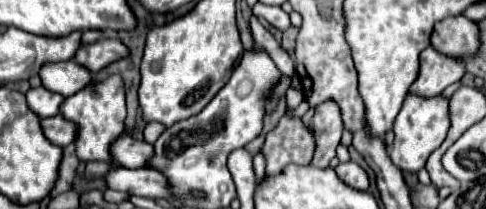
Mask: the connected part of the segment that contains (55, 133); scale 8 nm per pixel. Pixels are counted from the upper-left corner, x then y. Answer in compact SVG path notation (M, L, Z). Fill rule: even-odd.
M55 115L53 119L41 119L41 129L45 137L57 147L67 147L69 143L73 143L77 133L77 127L63 119L61 115Z

